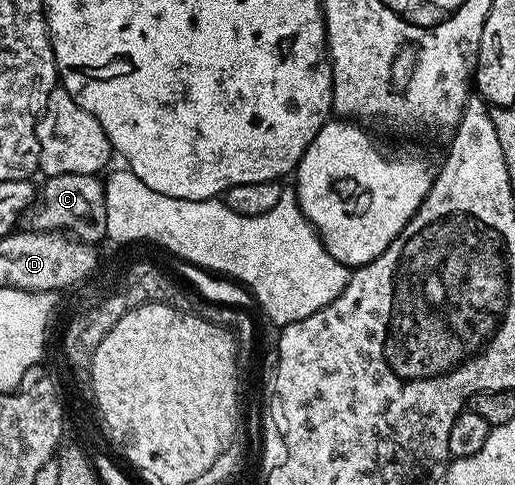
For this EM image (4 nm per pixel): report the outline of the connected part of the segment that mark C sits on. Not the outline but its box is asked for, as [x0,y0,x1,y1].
[26,173,107,245]

